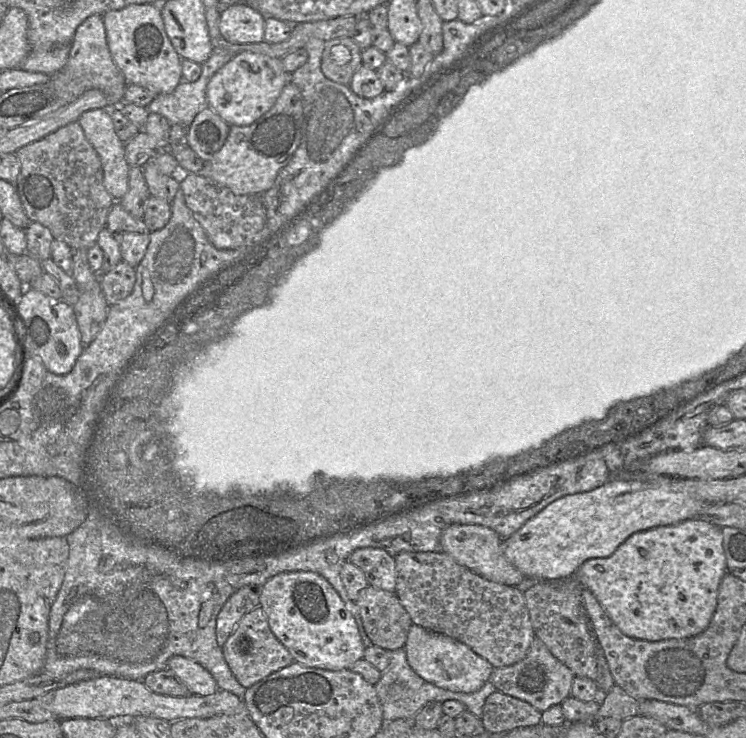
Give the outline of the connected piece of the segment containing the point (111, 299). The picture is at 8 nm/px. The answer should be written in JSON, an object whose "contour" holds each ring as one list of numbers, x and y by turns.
{"contour":[[121,260,112,270,100,276,101,289,109,306,125,299,132,292,135,269]]}

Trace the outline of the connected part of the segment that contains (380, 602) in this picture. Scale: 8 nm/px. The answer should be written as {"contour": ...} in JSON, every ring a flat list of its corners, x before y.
{"contour":[[368,585,355,601,372,644,386,651,403,648,413,624,395,593]]}

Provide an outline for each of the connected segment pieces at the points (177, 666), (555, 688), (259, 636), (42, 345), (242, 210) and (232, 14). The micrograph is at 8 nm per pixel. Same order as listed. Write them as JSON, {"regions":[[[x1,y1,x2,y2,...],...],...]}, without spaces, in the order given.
{"regions":[[[172,656,167,667,177,675,192,695,208,696,219,690,211,673,187,657]],[[534,637,529,651,521,661,511,666,494,668,489,680,496,690,523,700,543,712,551,706,560,705,571,696,574,678,571,670,557,660,540,639]],[[260,606,241,618,222,650,232,673,246,689,294,662,290,652,271,632,268,619]],[[26,287,17,307,23,324,22,344,26,354,37,357,54,374,69,373,83,351,73,306,62,299,52,299,40,291]],[[191,173,180,182,179,188,186,206,217,249,250,248,259,243,259,232,266,224,261,195,236,195,210,178]],[[245,2,222,7,219,18,221,37,231,43,262,42,264,41,265,17]]]}

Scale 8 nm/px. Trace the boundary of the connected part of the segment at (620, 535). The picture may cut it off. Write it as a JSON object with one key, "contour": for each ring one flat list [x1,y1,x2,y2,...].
{"contour":[[611,478,597,489,567,495,550,503,514,534,503,539,504,555,525,578,564,580,573,577,585,561,611,556,623,542,637,532,699,519,703,506,711,503,699,500,698,484,694,480,677,480,671,485,659,485,640,480,622,481]]}

